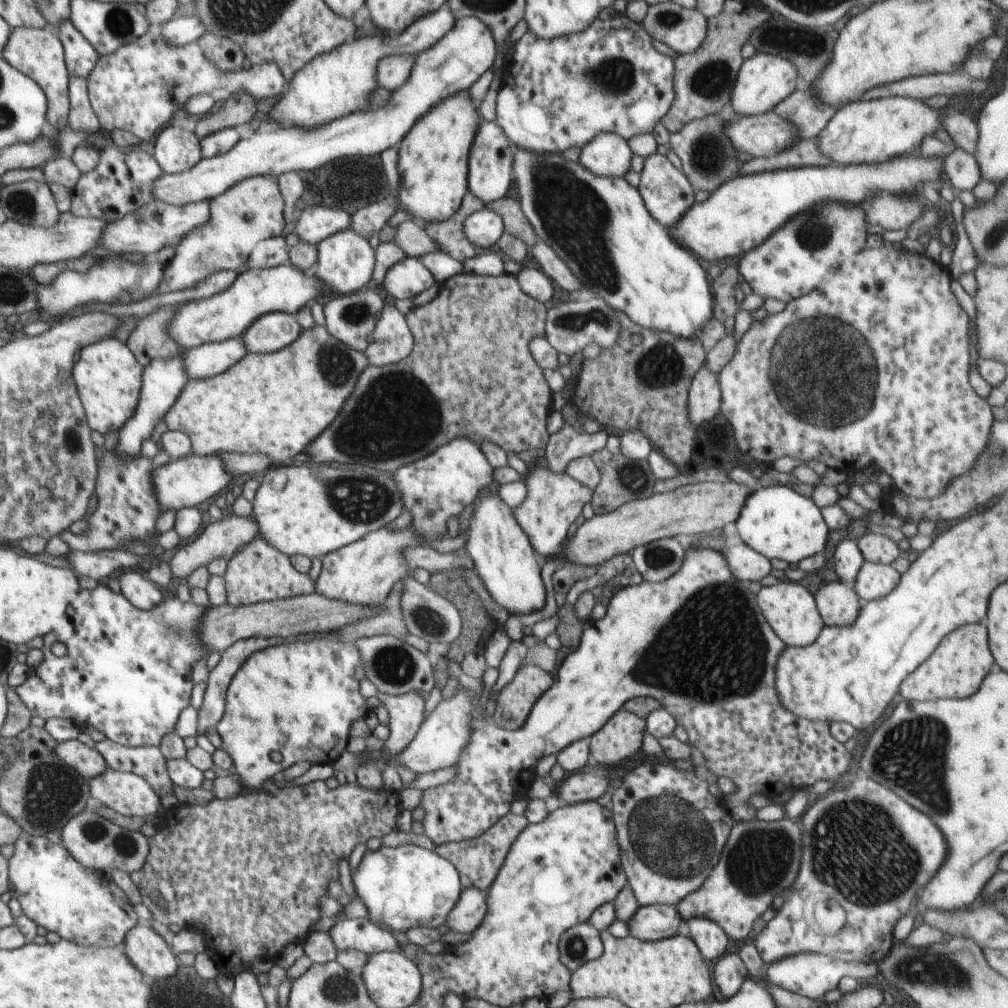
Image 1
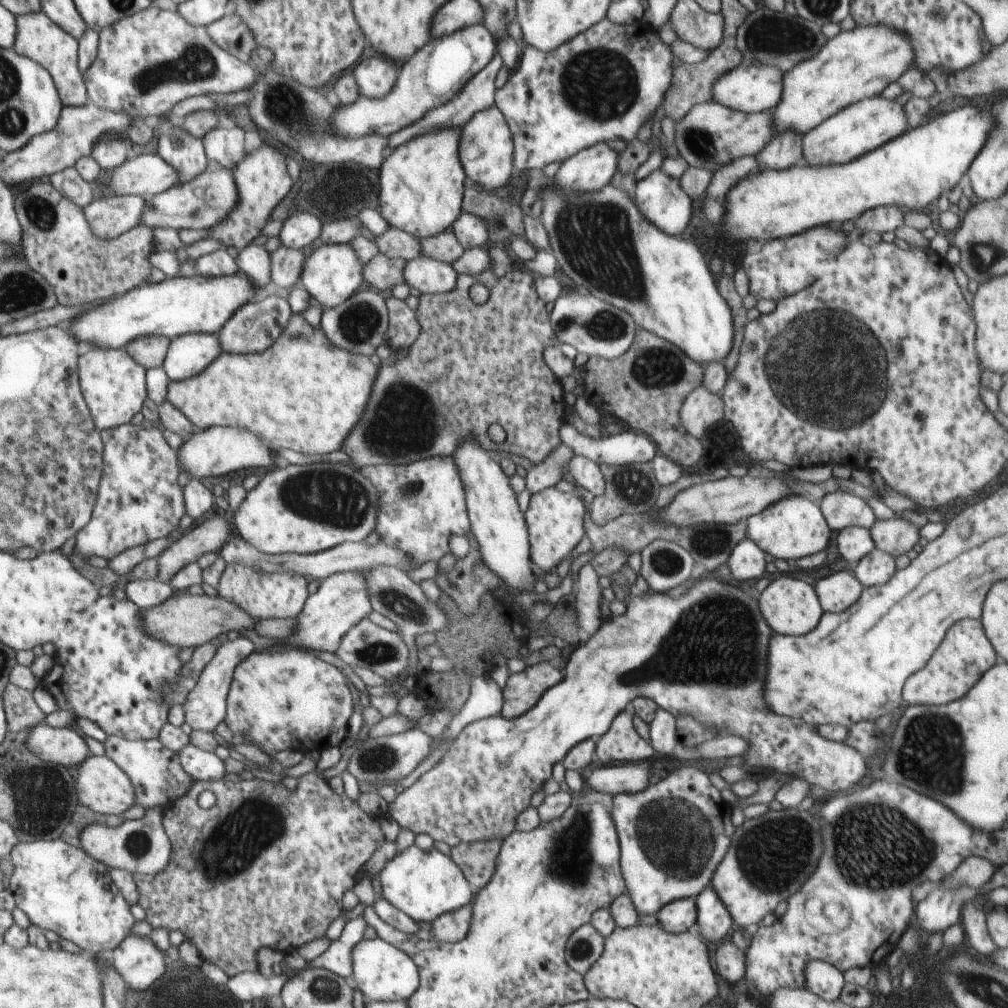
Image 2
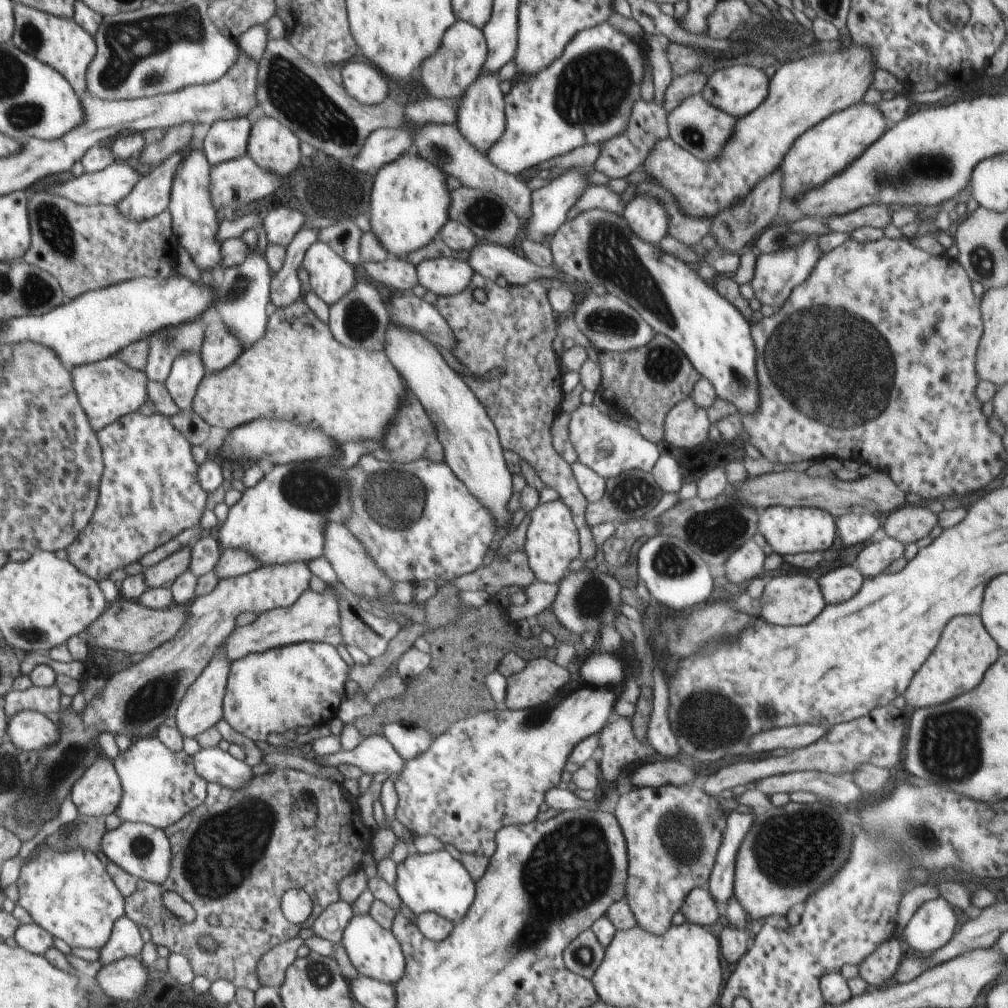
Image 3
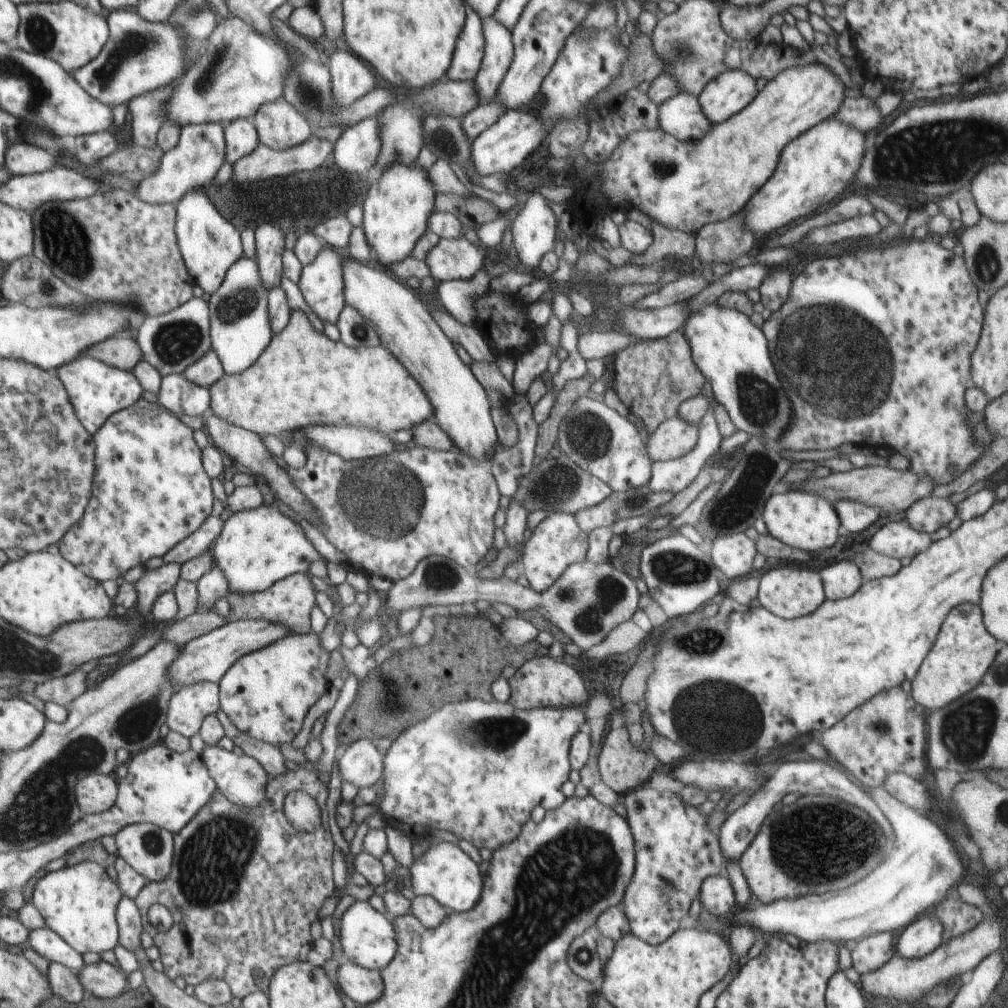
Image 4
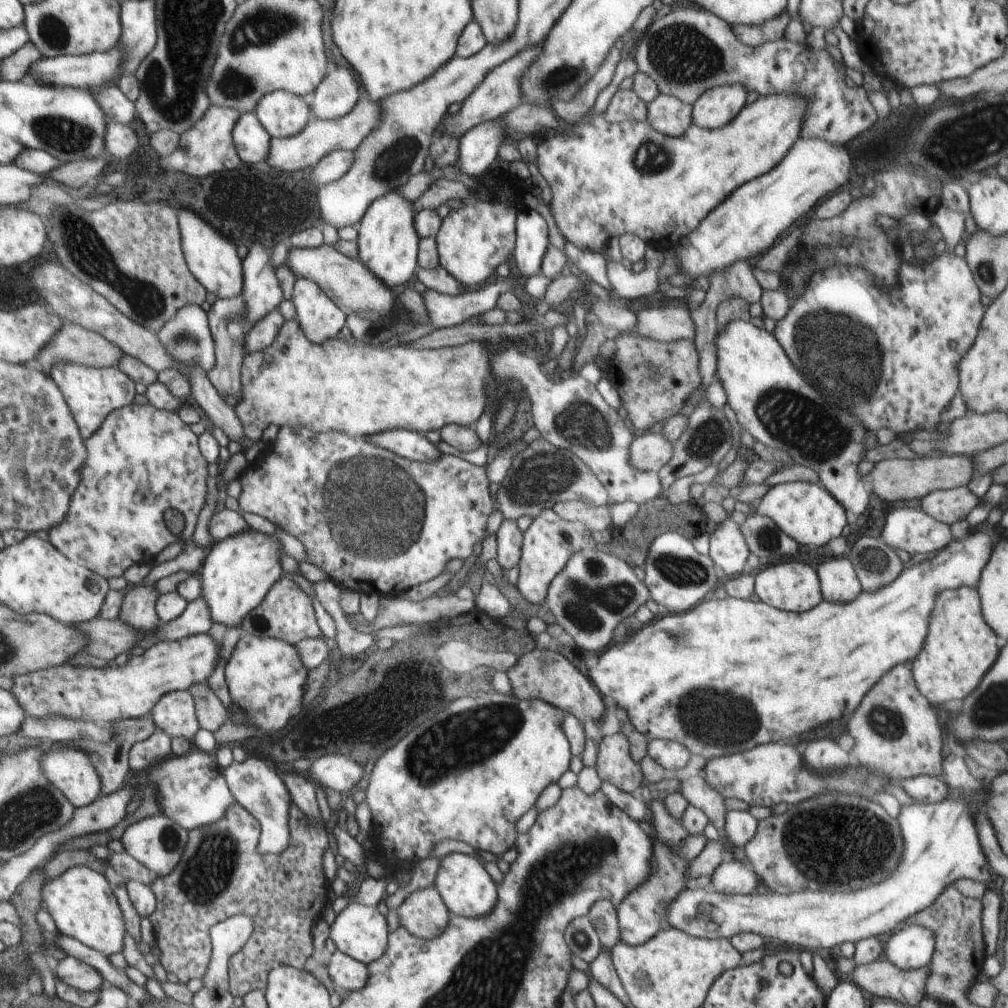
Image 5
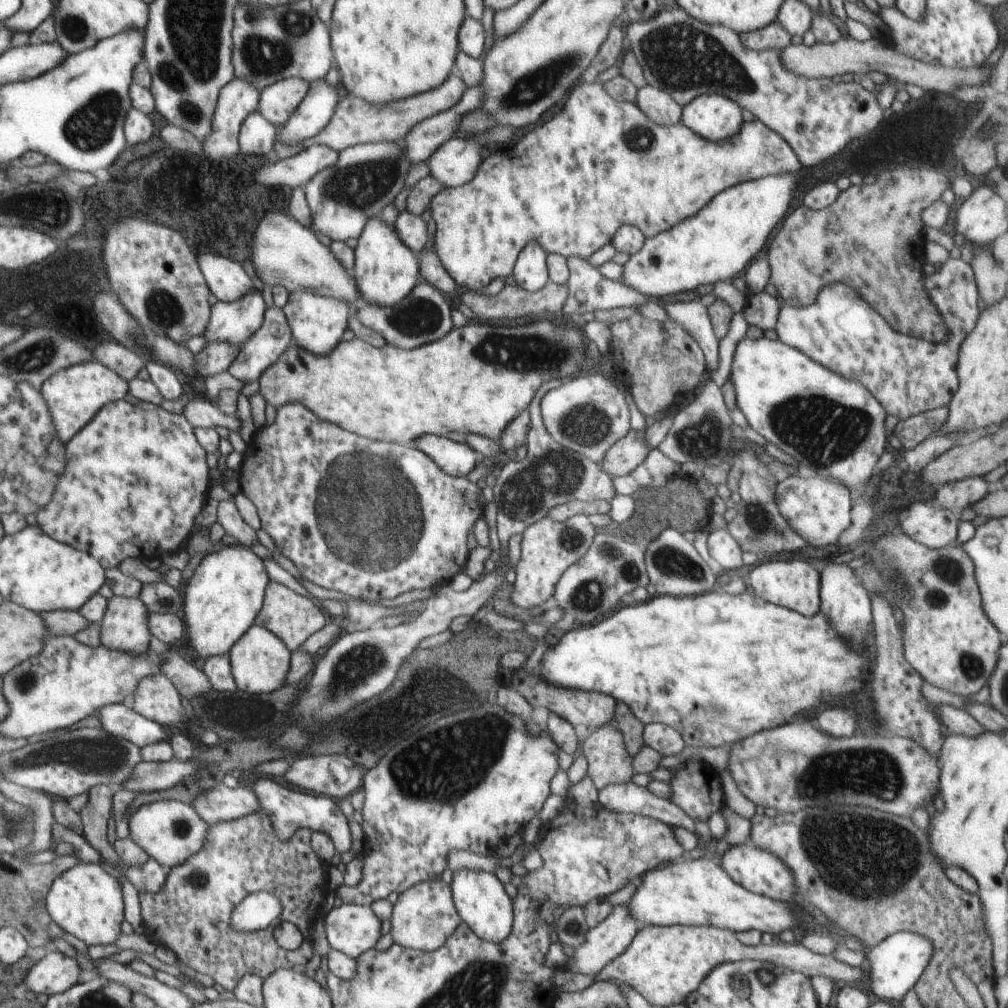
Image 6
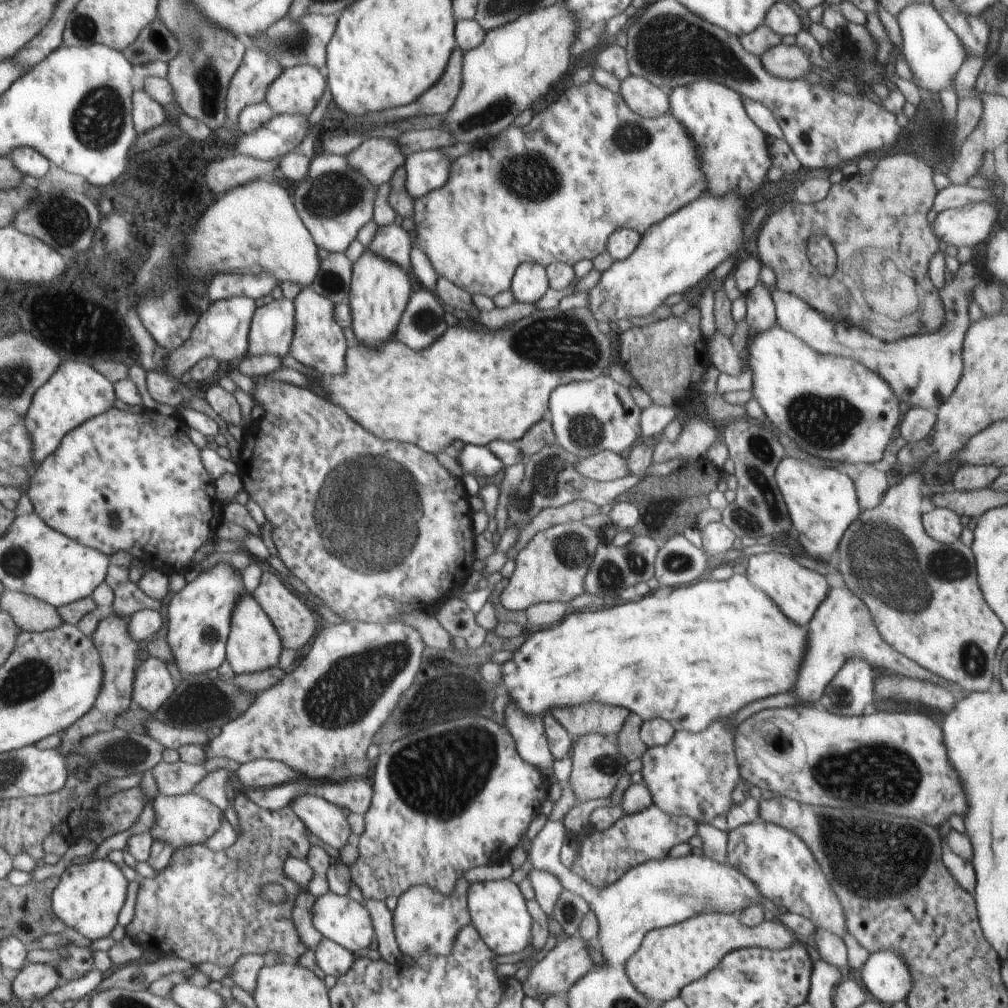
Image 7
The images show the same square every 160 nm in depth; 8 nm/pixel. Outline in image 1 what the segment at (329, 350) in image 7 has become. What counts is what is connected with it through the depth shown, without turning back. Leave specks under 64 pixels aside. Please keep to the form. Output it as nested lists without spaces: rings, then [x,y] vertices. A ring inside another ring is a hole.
[[[354,229],[338,231],[317,244],[318,258],[314,266],[313,274],[324,284],[327,292],[330,289],[334,294],[349,295],[360,290],[369,288],[373,282],[373,270],[375,267],[375,249],[370,244],[370,240],[357,233]]]

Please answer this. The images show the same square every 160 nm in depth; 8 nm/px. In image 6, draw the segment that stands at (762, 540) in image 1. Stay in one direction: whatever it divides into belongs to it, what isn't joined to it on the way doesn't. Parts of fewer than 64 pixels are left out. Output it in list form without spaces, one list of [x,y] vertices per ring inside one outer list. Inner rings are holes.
[[[799,474],[790,475],[776,485],[774,493],[774,502],[782,518],[787,520],[808,544],[820,548],[836,544],[842,531],[852,524],[851,499],[851,492],[844,483],[833,478],[822,478],[820,475],[811,478],[803,478]]]

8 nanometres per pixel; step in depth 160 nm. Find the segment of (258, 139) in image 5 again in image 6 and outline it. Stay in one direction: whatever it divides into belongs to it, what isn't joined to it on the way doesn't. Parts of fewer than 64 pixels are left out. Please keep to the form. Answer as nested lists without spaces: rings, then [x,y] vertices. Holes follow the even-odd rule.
[[[252,113],[245,118],[239,132],[239,152],[254,156],[272,157],[274,142],[278,138],[278,128],[268,122],[260,113]]]

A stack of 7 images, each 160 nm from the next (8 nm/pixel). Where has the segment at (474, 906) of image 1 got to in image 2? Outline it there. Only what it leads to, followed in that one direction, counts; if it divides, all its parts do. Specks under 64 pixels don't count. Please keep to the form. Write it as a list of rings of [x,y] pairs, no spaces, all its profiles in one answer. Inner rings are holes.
[[[472,902],[462,908],[441,914],[433,923],[434,940],[438,943],[455,943],[462,940],[470,930],[473,917]]]

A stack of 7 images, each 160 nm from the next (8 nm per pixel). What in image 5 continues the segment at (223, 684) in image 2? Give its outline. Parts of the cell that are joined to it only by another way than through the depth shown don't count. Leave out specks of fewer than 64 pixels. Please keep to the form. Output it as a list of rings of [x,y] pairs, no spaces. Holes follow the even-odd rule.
[[[188,690],[162,696],[152,707],[150,716],[155,725],[171,737],[192,740],[200,729],[193,694]]]

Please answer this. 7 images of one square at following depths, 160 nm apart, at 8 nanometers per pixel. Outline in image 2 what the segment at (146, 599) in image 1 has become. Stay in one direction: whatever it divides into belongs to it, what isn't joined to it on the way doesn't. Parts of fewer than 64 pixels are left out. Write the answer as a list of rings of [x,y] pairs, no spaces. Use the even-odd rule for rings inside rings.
[[[132,579],[126,586],[127,598],[136,606],[152,609],[176,594],[174,588],[160,579]]]

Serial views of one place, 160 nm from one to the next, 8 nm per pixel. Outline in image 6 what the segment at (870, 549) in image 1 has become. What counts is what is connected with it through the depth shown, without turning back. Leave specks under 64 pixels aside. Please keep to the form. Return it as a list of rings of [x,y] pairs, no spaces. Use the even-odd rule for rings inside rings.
[[[982,477],[946,483],[936,488],[934,503],[959,514],[964,508],[981,501],[988,492],[988,484]]]

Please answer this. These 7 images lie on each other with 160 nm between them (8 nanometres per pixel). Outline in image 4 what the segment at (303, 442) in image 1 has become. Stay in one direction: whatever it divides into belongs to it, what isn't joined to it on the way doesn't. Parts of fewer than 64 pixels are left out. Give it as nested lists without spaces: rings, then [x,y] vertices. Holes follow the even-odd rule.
[[[294,310],[291,312],[288,325],[280,334],[274,334],[271,342],[266,346],[262,352],[261,358],[258,358],[254,365],[240,374],[232,374],[232,376],[224,376],[220,378],[213,386],[209,387],[210,390],[210,413],[213,413],[218,418],[230,422],[235,426],[247,429],[250,432],[262,435],[274,435],[278,437],[282,432],[296,432],[300,428],[306,426],[350,426],[350,427],[363,427],[376,430],[383,434],[394,435],[400,430],[408,430],[414,428],[416,424],[422,424],[424,420],[434,419],[434,406],[428,400],[430,396],[426,396],[426,392],[422,390],[422,384],[410,374],[410,370],[406,370],[406,366],[402,366],[402,362],[398,362],[398,358],[386,350],[384,346],[376,346],[375,348],[348,348],[341,341],[335,342],[330,340],[326,334],[318,332],[316,328],[312,328],[309,317],[302,310]]]

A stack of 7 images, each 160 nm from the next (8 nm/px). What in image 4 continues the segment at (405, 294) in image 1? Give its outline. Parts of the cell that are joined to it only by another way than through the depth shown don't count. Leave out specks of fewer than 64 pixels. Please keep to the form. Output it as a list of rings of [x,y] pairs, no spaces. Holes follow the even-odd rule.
[[[465,233],[458,240],[439,238],[438,244],[426,256],[426,266],[435,283],[450,280],[470,280],[474,274],[484,267],[487,247],[479,240],[479,244],[470,242]]]

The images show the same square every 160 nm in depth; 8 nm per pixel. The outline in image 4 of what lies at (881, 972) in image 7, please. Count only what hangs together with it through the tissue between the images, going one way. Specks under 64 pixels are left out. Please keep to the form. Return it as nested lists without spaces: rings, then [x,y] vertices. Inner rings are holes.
[[[930,911],[914,920],[895,942],[895,954],[916,960],[928,956],[942,945],[942,922]]]

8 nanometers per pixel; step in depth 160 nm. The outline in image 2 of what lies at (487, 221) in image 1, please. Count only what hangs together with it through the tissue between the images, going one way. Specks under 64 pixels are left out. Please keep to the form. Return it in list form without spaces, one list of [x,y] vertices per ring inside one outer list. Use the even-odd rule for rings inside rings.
[[[464,213],[451,224],[458,242],[467,250],[491,244],[487,222],[474,213]]]

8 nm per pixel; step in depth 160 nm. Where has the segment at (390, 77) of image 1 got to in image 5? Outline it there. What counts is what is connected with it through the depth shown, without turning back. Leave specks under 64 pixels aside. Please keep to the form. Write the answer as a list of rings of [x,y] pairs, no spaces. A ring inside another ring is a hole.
[[[332,65],[322,82],[312,93],[312,118],[333,119],[343,117],[360,100],[357,74],[346,66]]]

